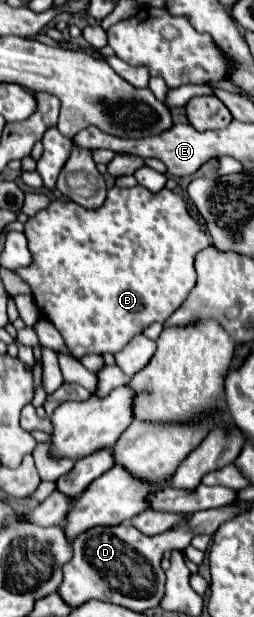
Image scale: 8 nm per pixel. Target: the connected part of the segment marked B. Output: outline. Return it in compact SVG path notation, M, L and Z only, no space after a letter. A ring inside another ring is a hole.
M134 186L134 188L110 188L108 190L108 198L104 202L102 208L98 210L86 210L70 200L52 200L44 210L40 210L38 214L34 214L28 222L26 222L26 228L24 228L24 234L28 236L28 242L30 242L30 250L32 250L32 256L34 256L34 262L28 266L28 268L20 268L16 274L26 280L32 288L32 294L34 294L34 300L40 308L40 312L56 326L56 330L62 334L68 350L72 352L74 358L82 358L86 354L116 354L120 352L130 340L132 336L136 334L142 334L144 328L148 328L150 324L154 322L160 322L164 324L164 320L168 320L168 316L186 300L186 296L190 294L192 286L196 284L196 272L194 272L194 254L200 252L202 248L210 246L210 238L208 234L200 228L198 220L192 218L188 214L188 208L186 208L186 202L182 196L174 194L172 190L168 188L162 188L160 192L150 192L146 190L144 186Z

